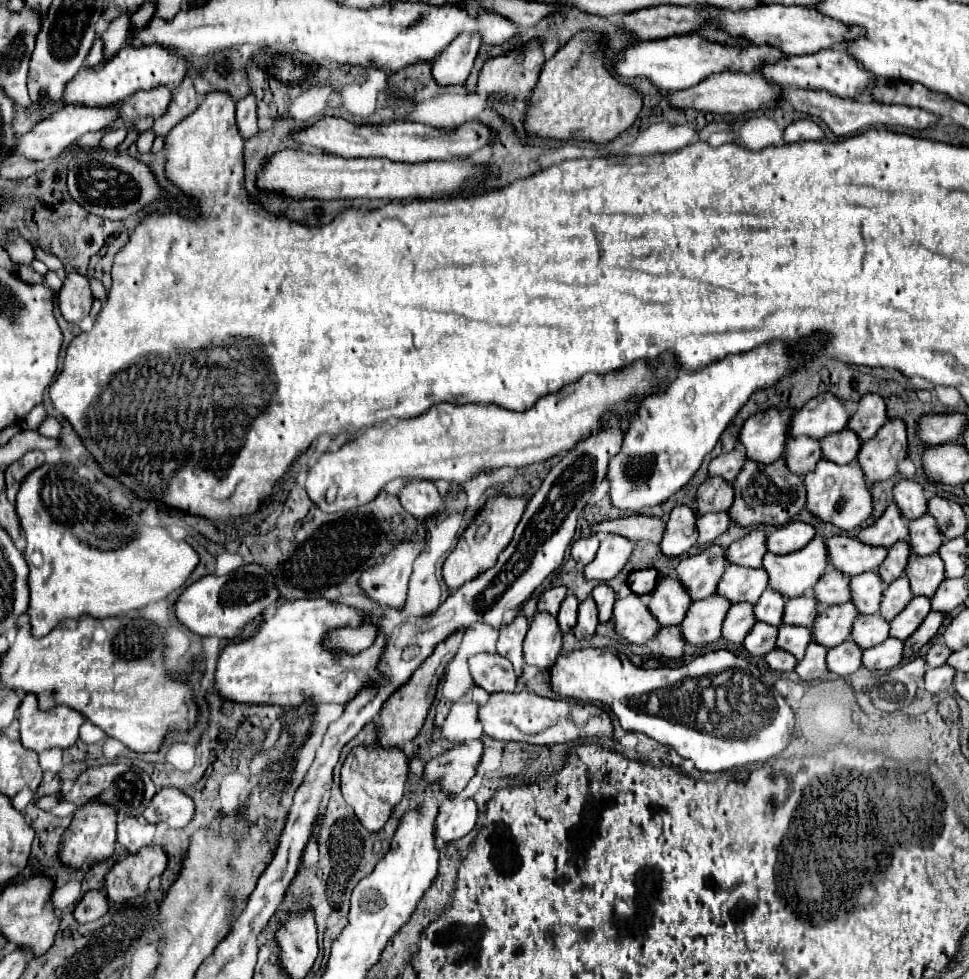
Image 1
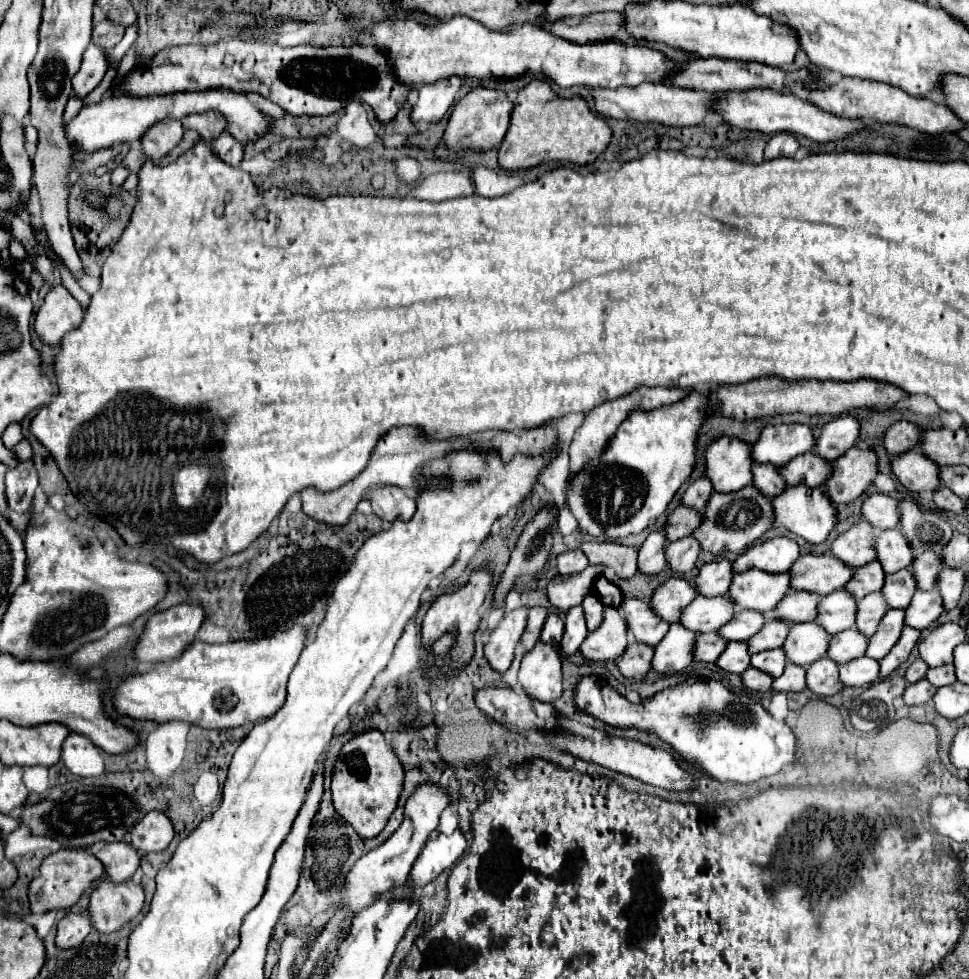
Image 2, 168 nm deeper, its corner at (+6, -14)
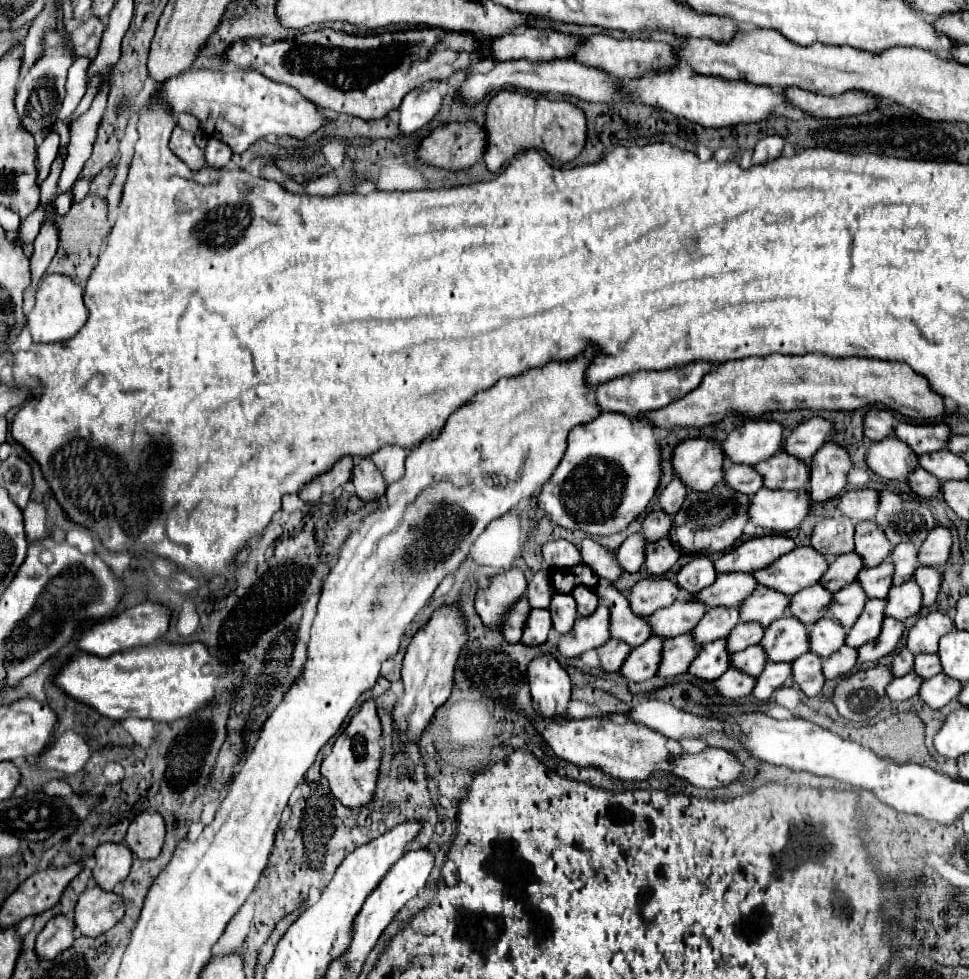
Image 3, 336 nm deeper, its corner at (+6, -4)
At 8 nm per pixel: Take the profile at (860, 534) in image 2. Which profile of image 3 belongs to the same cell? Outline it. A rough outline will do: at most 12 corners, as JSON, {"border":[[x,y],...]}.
{"border":[[846,516],[822,518],[810,546],[824,556],[852,552],[854,524]]}

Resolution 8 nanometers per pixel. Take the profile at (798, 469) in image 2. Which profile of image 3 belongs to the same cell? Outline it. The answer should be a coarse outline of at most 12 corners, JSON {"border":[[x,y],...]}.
{"border":[[776,452],[754,470],[770,490],[804,490],[808,464]]}

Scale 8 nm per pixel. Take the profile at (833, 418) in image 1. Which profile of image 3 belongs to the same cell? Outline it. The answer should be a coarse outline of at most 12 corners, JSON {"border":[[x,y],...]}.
{"border":[[750,420],[722,440],[730,464],[758,464],[780,450],[778,422]]}

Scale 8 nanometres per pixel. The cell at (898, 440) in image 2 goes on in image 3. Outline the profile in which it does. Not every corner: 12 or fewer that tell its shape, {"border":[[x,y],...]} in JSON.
{"border":[[880,408],[864,416],[864,434],[876,442],[892,434],[894,416]]}

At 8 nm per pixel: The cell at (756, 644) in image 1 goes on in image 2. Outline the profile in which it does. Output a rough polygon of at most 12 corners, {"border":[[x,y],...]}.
{"border":[[728,642],[718,666],[742,674],[750,668],[748,642]]}

